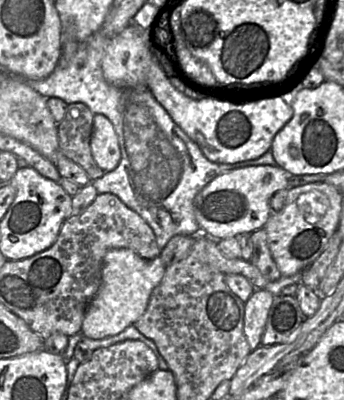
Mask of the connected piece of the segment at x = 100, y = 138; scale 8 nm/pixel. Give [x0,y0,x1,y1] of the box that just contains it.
[91,114,121,172]

